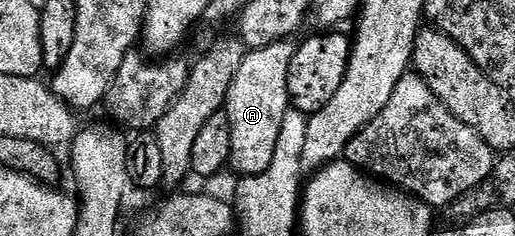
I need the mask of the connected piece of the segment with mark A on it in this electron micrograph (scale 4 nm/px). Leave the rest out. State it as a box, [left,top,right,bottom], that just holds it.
[225,40,295,175]

